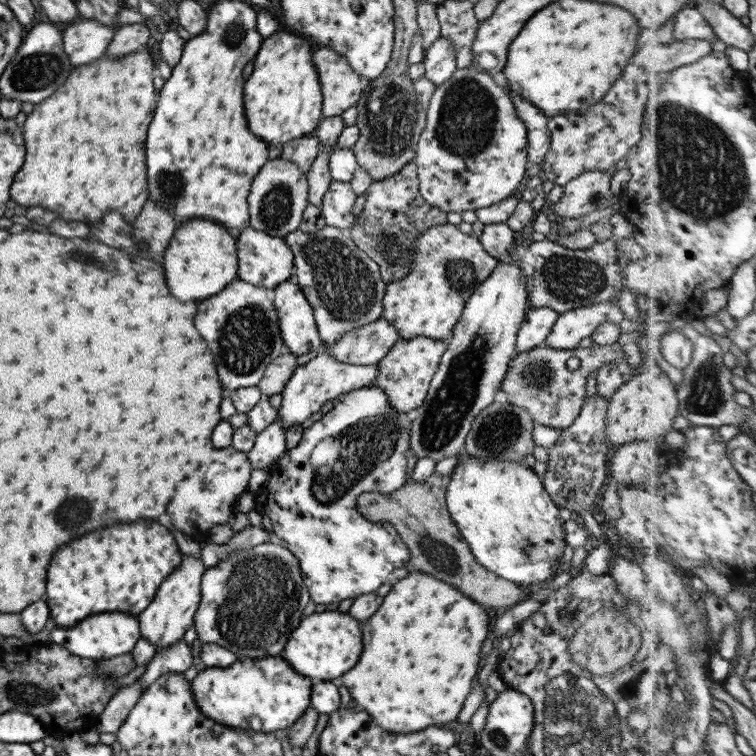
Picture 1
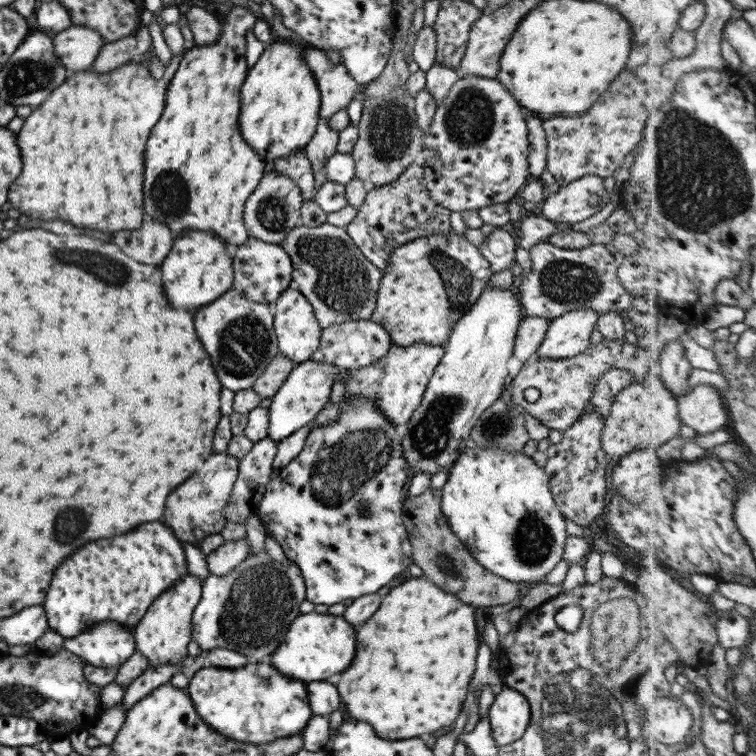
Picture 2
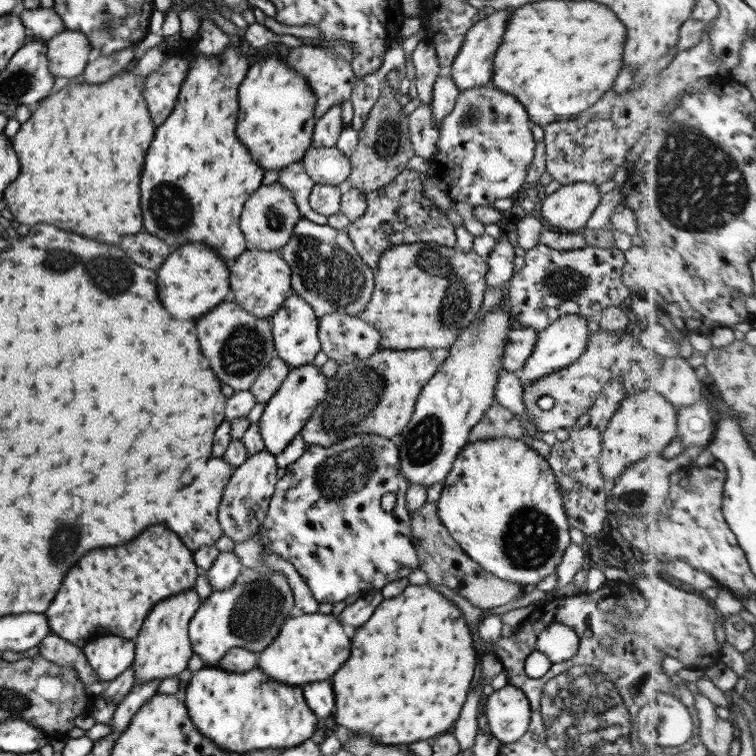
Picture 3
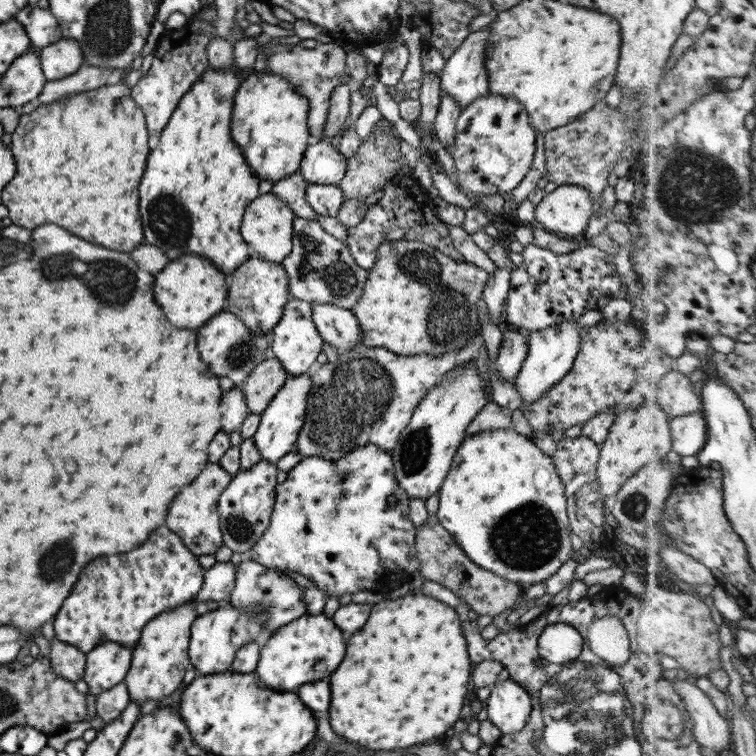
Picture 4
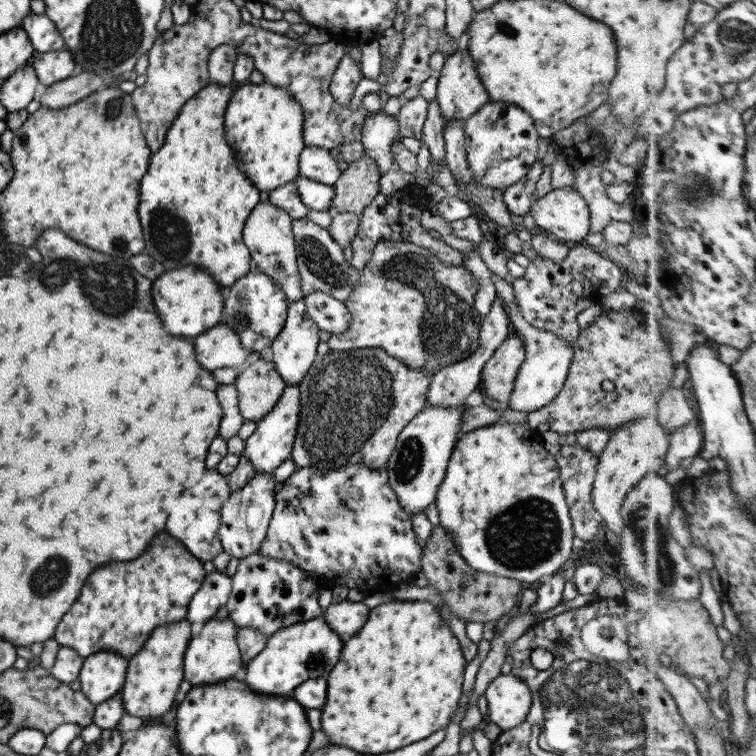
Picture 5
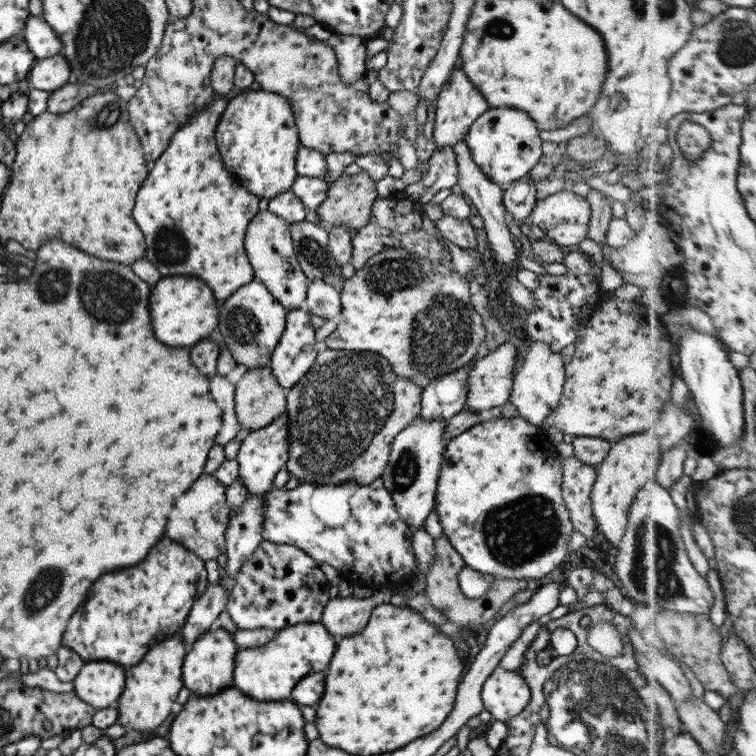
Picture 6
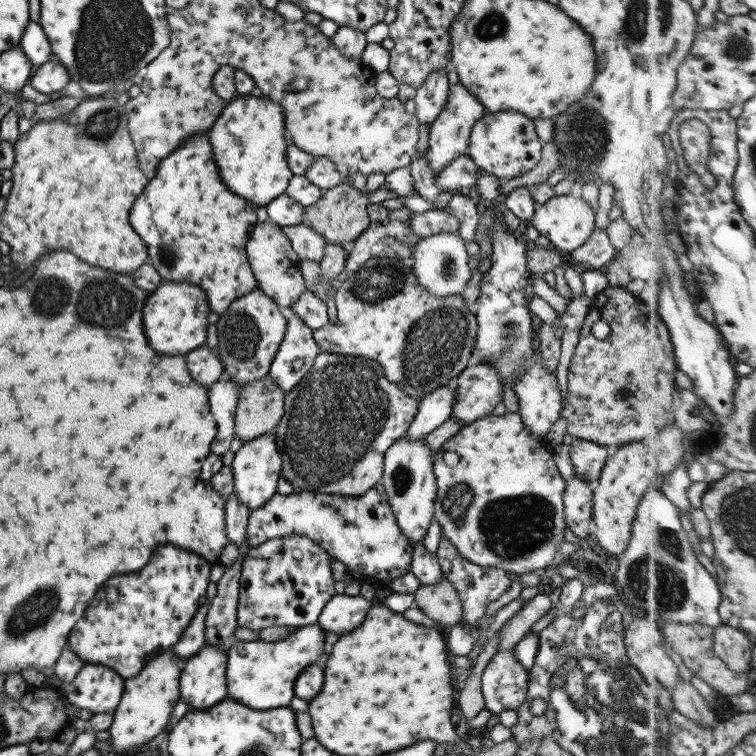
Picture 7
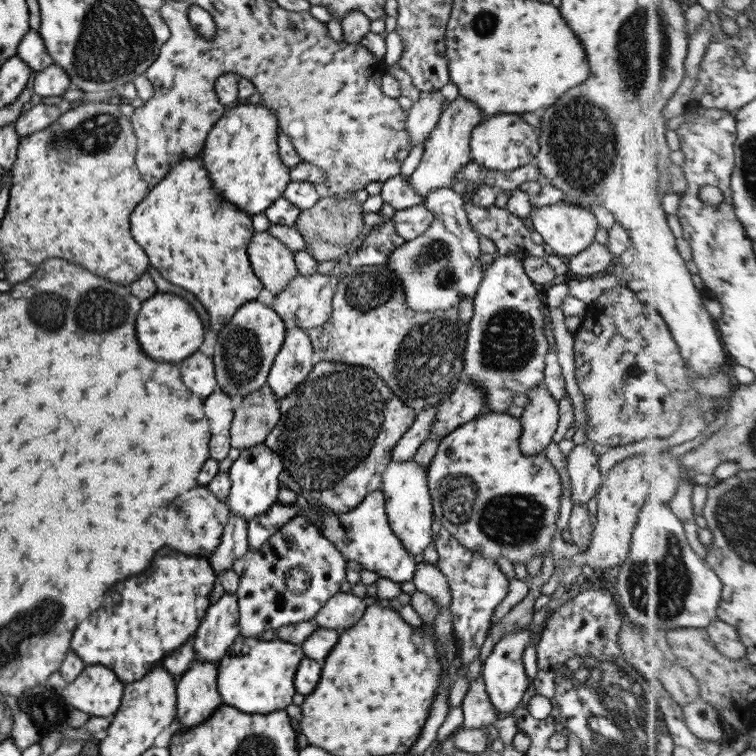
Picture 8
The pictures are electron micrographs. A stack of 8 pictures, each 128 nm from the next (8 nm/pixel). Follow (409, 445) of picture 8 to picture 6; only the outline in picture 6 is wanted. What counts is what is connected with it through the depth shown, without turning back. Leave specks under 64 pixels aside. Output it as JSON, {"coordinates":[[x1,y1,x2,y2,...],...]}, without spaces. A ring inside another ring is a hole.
{"coordinates":[[469,365,431,380,421,391,418,416,423,420,448,421,461,411,469,390,468,368]]}

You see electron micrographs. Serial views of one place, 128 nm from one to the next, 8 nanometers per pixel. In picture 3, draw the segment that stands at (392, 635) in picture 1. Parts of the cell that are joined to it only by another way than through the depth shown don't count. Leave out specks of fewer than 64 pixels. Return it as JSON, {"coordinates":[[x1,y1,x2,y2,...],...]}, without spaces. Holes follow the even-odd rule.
{"coordinates":[[429,584,408,585,399,596,383,600,373,610,371,618,355,630,355,636,351,638,351,654,343,668,331,678,338,729,367,735,375,744,383,746,410,744,450,732,465,703,478,662,466,624,463,612]]}

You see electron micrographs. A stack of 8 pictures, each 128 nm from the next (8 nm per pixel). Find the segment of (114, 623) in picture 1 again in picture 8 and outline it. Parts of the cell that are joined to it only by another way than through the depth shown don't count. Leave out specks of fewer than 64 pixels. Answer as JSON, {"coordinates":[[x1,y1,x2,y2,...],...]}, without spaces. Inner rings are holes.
{"coordinates":[[86,665,62,690,63,703,89,716,113,715,120,706,122,683,111,669]]}

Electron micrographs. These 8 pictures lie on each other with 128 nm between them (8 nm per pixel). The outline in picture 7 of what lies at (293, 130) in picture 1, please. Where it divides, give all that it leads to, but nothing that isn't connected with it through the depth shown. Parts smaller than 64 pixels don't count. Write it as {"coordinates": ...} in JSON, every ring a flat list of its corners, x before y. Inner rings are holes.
{"coordinates":[[263,95,257,98,247,96,247,98,226,102,218,119,213,122,206,133,211,157,219,178,227,186,229,192,251,202,255,207,265,206,277,196,282,195,293,175,286,164,286,146,289,141,284,134,283,120,282,108,278,103,270,102]]}

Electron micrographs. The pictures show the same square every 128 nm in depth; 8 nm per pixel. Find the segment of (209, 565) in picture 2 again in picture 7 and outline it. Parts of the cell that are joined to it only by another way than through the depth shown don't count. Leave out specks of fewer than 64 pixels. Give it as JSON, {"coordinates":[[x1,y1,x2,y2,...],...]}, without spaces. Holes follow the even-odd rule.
{"coordinates":[[203,604,198,612,191,618,191,622,181,634,179,641,171,647,177,660,185,662,190,656,195,655,204,646,203,630,205,624,206,604]]}

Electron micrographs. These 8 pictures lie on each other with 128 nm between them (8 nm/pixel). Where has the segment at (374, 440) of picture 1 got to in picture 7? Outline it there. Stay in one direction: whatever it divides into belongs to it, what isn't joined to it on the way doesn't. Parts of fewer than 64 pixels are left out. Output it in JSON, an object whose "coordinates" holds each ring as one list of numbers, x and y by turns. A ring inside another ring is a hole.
{"coordinates":[[380,483,374,484,373,488,357,498,309,491,289,495,276,493,261,508,248,514,247,547,295,533,311,539,325,550,329,557,343,563,350,579,359,579,374,589,381,580,399,580,409,572,412,545,399,530]]}

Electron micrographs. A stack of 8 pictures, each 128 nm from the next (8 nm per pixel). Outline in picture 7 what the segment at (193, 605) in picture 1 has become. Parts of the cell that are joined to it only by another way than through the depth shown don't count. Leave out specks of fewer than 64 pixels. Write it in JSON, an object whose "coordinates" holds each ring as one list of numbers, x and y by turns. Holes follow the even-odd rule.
{"coordinates":[[165,648,150,657,138,674,124,679,120,702,107,729,108,742,113,752,128,755,139,751,143,744,147,744,153,736,164,731,169,715,179,699,178,680,183,664,184,661,177,660,171,648]]}

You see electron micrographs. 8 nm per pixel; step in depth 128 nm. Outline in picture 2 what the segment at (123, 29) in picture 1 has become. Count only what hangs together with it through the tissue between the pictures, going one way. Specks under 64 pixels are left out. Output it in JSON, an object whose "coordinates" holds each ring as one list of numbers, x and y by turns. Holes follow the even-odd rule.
{"coordinates":[[137,26,133,34,104,44,91,67,93,72,99,72,99,74,109,72,109,70,141,57,142,54,148,52,149,47,151,47,151,37,146,26]]}

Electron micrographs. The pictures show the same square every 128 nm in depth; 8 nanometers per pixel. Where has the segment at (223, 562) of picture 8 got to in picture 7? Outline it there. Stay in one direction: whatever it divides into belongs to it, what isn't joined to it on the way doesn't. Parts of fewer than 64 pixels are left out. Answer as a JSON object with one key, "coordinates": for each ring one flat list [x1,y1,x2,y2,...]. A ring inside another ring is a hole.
{"coordinates":[[233,492,224,500,225,536,238,549,247,550,245,544,246,524,250,510,245,508]]}

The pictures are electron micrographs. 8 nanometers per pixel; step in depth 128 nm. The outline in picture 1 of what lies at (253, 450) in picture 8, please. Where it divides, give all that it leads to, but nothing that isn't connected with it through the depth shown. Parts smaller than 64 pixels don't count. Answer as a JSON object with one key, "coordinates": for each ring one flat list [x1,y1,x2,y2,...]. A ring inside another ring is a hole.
{"coordinates":[[322,350,306,364,295,367,293,374,280,392,281,405,276,410,276,418,283,424,283,428,301,424,305,418,319,411,327,400,336,399,340,394,371,385,377,378,376,365,351,365,332,360,329,354]]}

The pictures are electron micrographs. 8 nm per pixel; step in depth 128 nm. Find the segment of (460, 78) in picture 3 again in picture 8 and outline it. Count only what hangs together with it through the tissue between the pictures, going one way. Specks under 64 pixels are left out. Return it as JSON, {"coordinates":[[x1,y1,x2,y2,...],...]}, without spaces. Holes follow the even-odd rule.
{"coordinates":[[457,97,452,102,447,102,442,108,435,128,431,130,424,142,423,155,417,168,408,176,409,186,417,192,417,196,425,198,435,188,450,187,453,176,462,170,470,161,468,142,472,129,483,120,484,115,465,98]]}

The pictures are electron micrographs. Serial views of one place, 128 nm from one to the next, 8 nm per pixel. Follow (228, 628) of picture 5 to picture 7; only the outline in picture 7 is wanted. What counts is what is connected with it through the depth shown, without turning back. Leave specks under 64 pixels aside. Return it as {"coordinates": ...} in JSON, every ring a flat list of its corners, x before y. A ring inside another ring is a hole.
{"coordinates":[[205,645,195,655,185,660,178,680,179,699,186,705,189,711,203,711,216,706,221,700,226,698,227,688,225,688,226,676,226,648,217,647,216,645]]}

